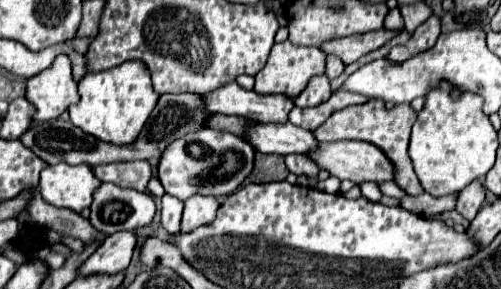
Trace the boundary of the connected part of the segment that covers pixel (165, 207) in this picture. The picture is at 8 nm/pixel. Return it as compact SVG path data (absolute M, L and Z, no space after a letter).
M172 195L162 197L162 225L168 233L180 231L180 215L182 215L184 203L180 199L174 199Z

